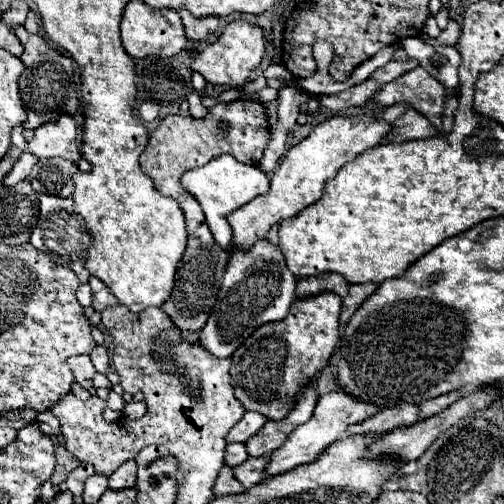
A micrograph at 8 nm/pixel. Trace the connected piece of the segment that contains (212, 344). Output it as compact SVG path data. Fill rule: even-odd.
M257 240L251 250L231 252L217 304L205 328L199 332L201 346L215 358L229 358L259 326L287 316L289 306L295 300L295 284L297 278L289 272L279 246L273 246L267 240Z

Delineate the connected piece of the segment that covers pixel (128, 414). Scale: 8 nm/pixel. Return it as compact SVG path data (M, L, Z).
M131 400L131 402L127 402L127 406L125 406L125 410L123 410L123 416L125 416L125 418L141 418L145 412L147 412L145 400L139 400L139 402Z

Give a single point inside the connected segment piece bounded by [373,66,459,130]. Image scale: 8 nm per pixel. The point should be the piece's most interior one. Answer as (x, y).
(420, 90)

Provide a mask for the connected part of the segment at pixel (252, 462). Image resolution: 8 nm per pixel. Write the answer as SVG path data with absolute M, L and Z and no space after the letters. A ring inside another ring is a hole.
M261 456L261 458L247 458L245 464L233 468L233 476L243 484L243 488L251 488L257 482L263 480L263 468L267 466L269 456Z

